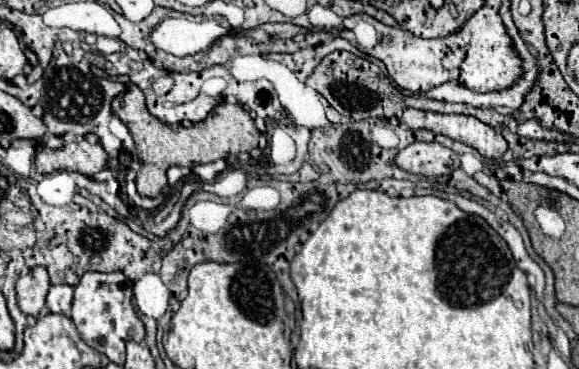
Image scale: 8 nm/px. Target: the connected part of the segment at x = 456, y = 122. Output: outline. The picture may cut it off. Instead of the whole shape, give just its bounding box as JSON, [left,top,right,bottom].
[404,109,508,159]

